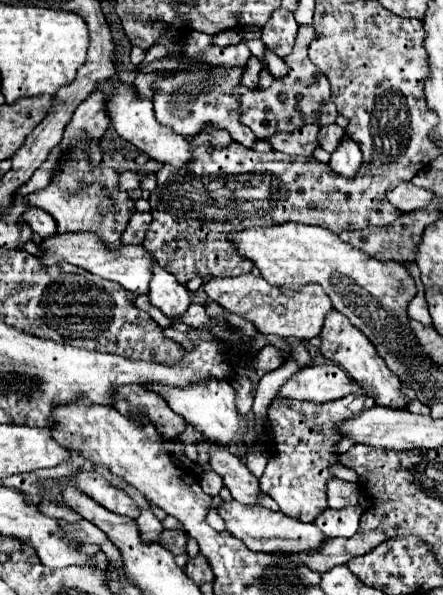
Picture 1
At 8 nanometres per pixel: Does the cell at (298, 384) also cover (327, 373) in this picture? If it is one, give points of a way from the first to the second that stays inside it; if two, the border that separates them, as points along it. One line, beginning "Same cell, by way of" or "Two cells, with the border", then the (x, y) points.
Same cell, by way of (329, 369)

